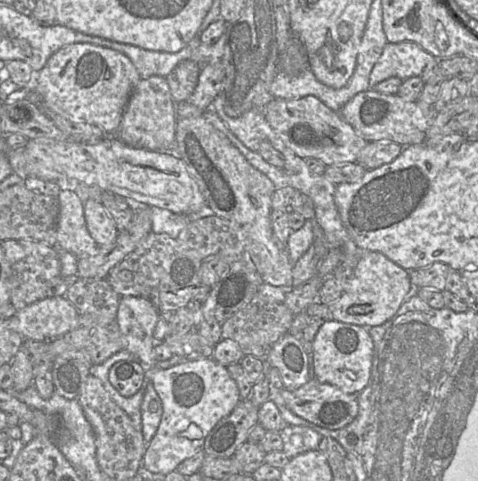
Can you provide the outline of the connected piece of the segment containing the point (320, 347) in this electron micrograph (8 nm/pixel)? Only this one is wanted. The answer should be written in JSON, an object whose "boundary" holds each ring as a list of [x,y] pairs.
{"boundary":[[[335,320],[324,322],[313,341],[315,377],[349,394],[359,394],[371,377],[374,354],[373,340],[363,326]]]}

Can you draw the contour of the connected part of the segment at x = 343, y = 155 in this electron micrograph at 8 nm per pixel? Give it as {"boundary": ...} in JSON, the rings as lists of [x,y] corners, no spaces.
{"boundary":[[[313,95],[290,100],[274,98],[262,113],[273,131],[296,155],[319,159],[326,166],[357,162],[368,143],[339,113]]]}

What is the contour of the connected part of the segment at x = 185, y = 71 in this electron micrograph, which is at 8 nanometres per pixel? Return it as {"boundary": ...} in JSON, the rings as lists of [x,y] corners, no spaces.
{"boundary":[[[187,59],[180,62],[165,78],[175,103],[187,101],[193,93],[203,65]]]}

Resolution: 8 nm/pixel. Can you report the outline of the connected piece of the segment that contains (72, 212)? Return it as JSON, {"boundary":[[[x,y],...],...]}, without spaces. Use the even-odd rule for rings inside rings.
{"boundary":[[[61,190],[57,199],[59,202],[57,247],[78,258],[101,253],[100,246],[87,229],[84,202],[70,190]]]}

